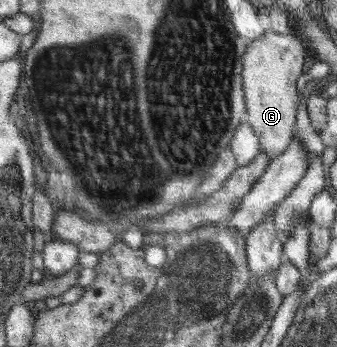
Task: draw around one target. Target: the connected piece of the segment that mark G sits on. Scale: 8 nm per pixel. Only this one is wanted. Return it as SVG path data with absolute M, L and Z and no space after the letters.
M265 27L262 39L252 41L243 57L243 87L246 89L248 119L260 143L260 151L276 159L294 138L297 111L297 79L303 75L305 47L292 34L281 35Z

